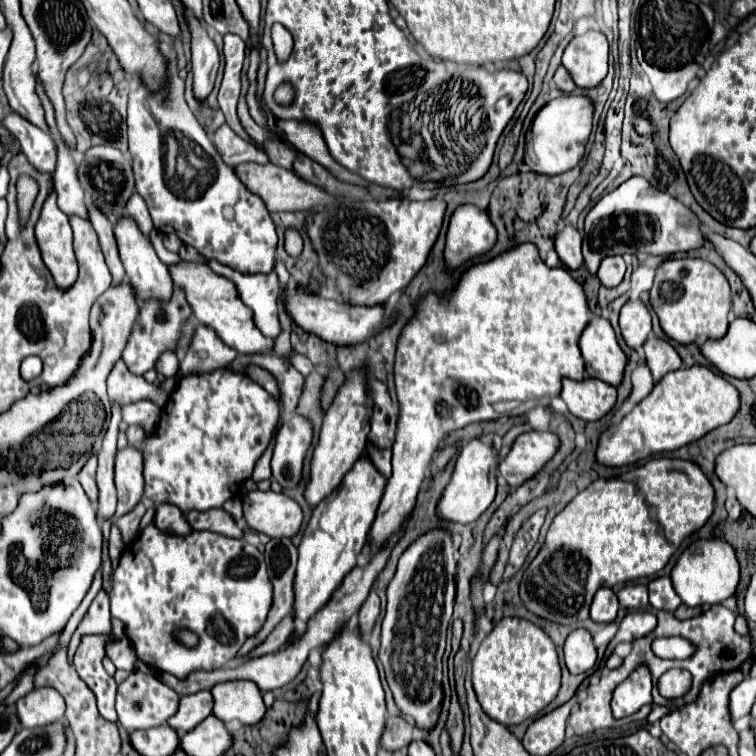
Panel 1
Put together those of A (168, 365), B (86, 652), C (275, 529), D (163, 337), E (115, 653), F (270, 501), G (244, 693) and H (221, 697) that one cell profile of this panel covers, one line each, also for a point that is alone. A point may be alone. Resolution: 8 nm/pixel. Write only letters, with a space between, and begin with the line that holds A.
A
B
C F
D
E
G H

